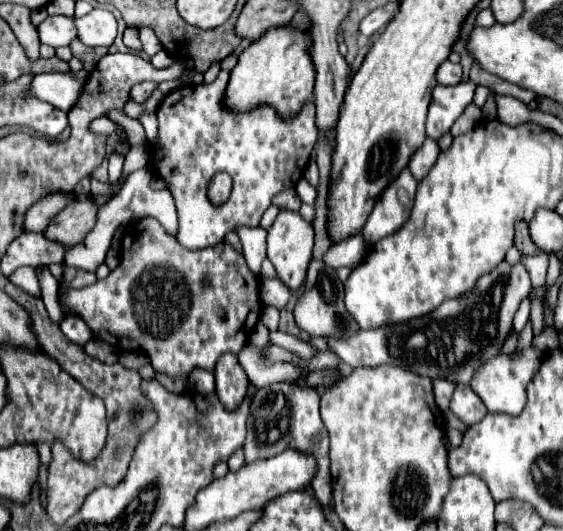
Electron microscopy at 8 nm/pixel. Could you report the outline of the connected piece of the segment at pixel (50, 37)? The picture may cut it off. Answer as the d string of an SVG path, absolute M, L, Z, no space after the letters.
M48 16L40 26L38 26L40 42L48 44L52 48L60 46L70 46L70 42L76 38L76 26L72 18L66 16Z

